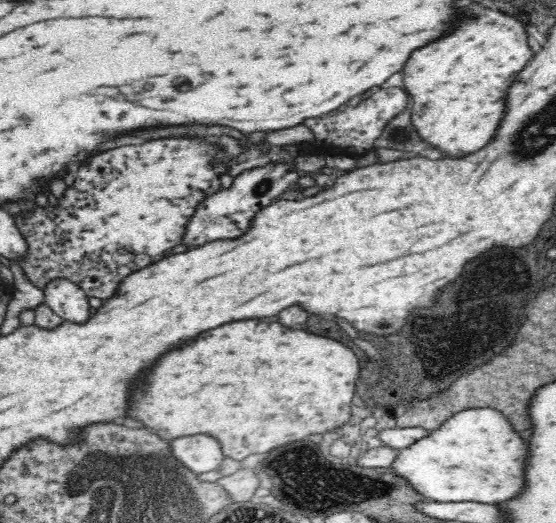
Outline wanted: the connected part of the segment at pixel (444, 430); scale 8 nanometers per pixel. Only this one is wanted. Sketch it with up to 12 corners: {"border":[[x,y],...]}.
{"border":[[495,409],[457,411],[391,471],[425,501],[521,489],[521,437]]}

